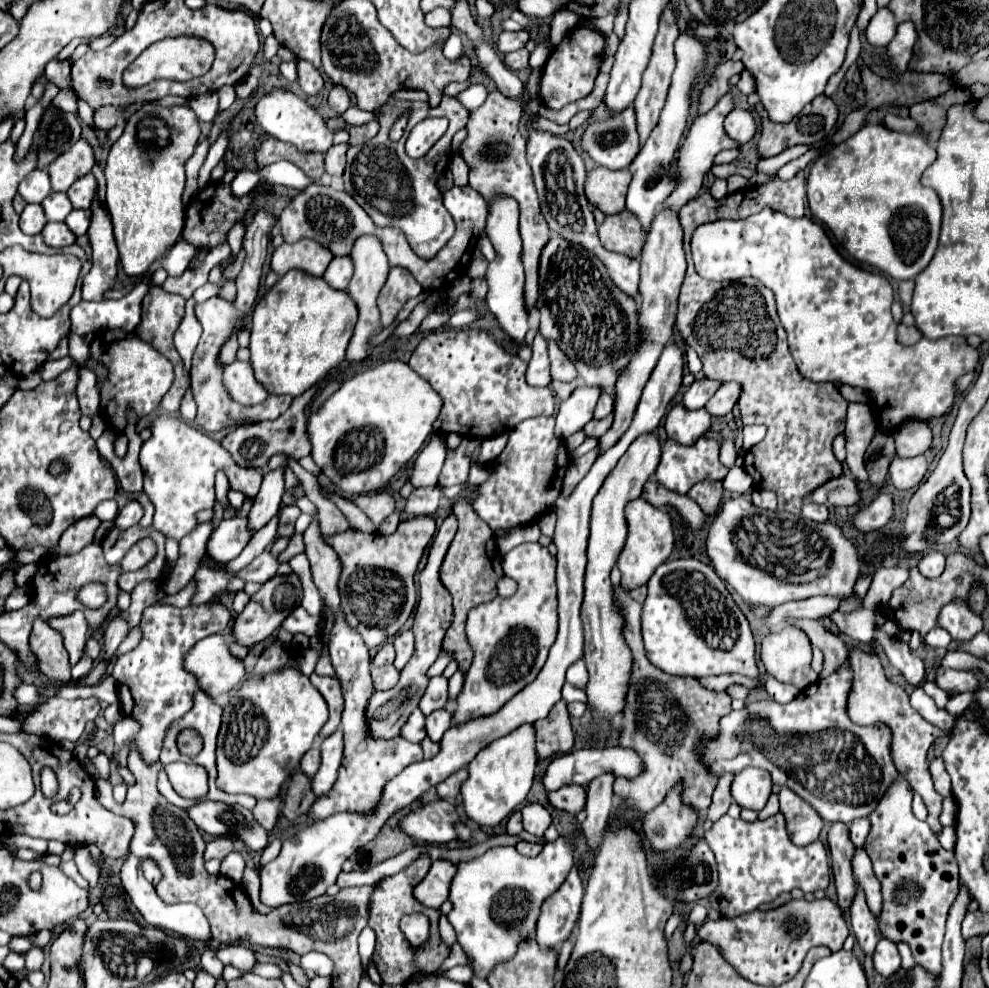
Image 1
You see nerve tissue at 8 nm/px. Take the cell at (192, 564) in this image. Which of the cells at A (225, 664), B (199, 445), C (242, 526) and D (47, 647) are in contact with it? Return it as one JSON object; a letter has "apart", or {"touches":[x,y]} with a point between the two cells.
{"A":"apart","B":{"touches":[188,533]},"C":{"touches":[207,544]},"D":"apart"}

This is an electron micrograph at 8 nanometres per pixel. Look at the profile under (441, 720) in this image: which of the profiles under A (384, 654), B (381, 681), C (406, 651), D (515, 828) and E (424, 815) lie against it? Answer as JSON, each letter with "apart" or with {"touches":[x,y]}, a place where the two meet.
{"A":"apart","B":"apart","C":"apart","D":"apart","E":"apart"}

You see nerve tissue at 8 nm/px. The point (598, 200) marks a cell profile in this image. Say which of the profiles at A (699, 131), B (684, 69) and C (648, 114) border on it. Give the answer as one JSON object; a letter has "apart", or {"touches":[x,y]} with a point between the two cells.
{"A":"apart","B":{"touches":[628,187]},"C":"apart"}

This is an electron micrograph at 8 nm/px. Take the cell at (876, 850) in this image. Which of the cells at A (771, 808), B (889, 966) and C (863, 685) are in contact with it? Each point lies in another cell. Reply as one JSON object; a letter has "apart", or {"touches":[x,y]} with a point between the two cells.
{"A":"apart","B":{"touches":[889,939]},"C":{"touches":[908,781]}}

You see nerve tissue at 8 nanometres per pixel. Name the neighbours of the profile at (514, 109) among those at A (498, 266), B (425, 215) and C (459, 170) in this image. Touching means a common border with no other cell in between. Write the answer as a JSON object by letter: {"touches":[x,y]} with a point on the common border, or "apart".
{"A":{"touches":[521,241]},"B":{"touches":[468,120]},"C":{"touches":[466,164]}}

